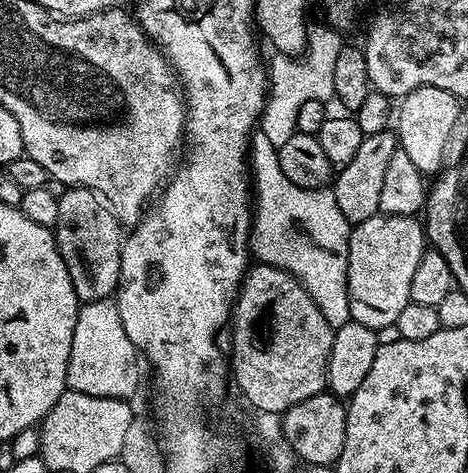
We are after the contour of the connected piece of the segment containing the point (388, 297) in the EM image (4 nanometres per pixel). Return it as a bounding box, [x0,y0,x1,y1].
[348,214,428,330]

